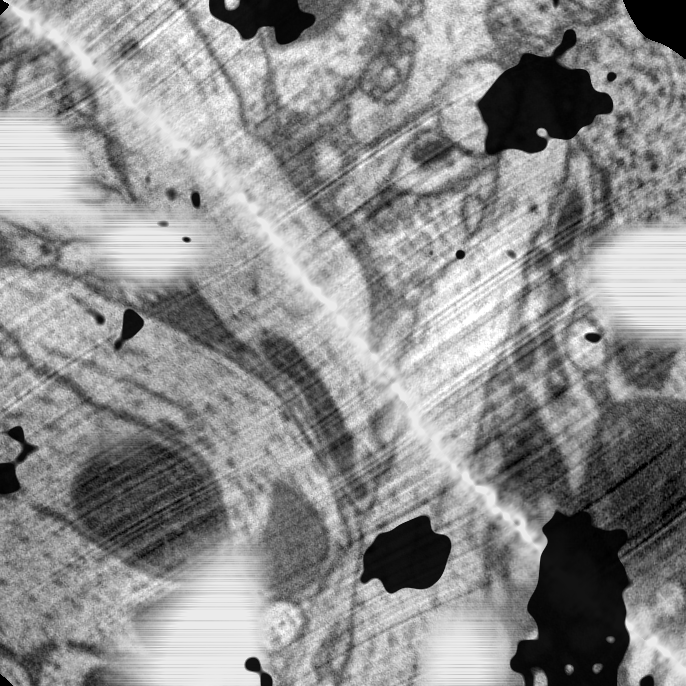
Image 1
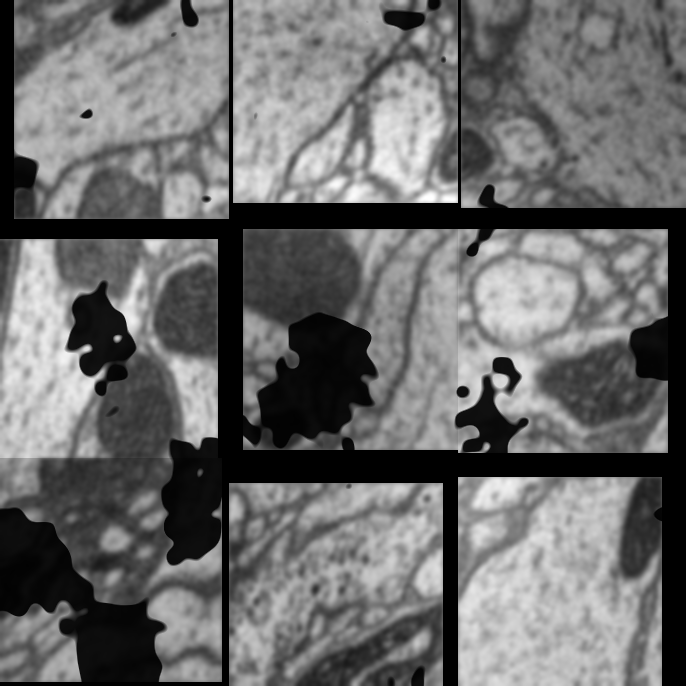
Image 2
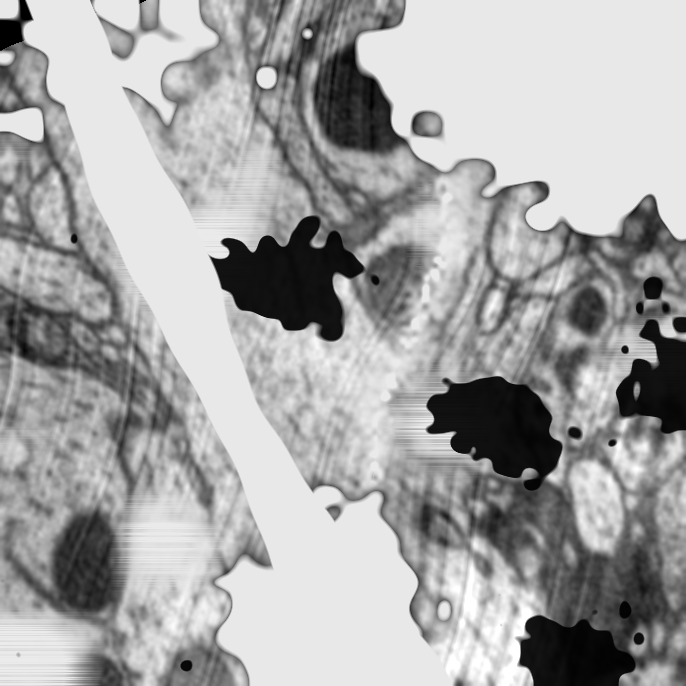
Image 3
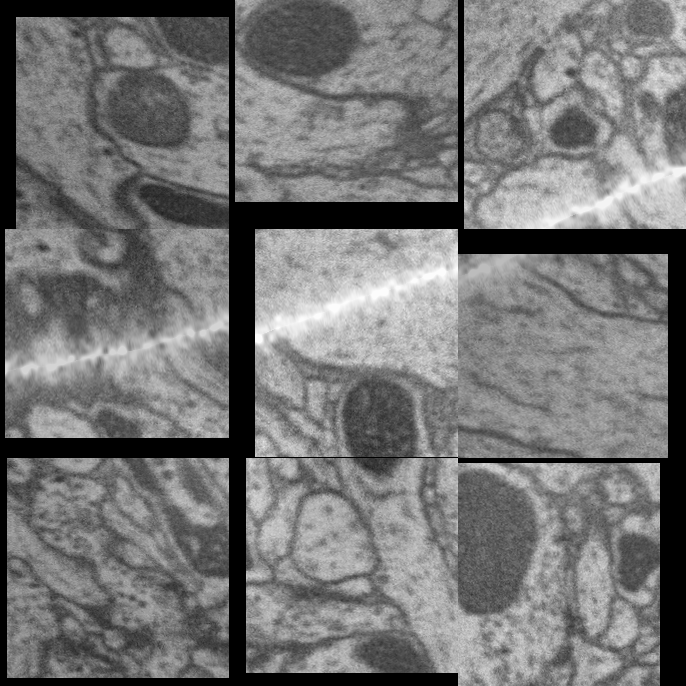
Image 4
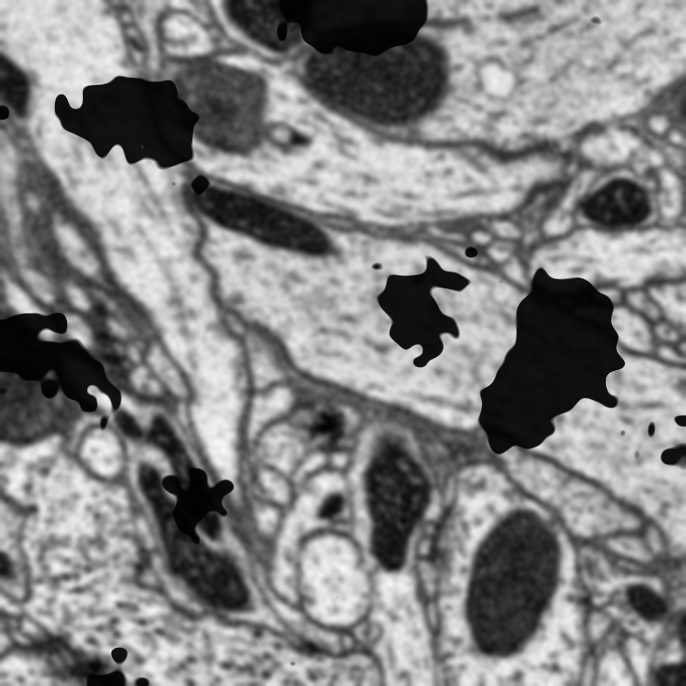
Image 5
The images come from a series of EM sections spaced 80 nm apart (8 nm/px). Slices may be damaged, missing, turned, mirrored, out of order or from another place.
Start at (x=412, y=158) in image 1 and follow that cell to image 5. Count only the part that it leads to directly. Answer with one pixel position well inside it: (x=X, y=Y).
(x=317, y=508)

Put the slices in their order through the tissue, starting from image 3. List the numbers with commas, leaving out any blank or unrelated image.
3, 4, 2, 5, 1

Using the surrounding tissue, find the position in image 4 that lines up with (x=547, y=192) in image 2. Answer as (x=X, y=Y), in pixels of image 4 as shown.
(x=606, y=39)

